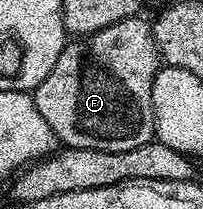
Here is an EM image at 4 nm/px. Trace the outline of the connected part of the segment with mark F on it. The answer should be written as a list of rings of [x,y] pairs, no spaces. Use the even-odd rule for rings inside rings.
[[[141,18],[124,19],[99,29],[94,35],[84,36],[80,41],[66,42],[63,53],[59,53],[59,61],[55,61],[55,69],[51,69],[37,90],[32,92],[39,113],[43,113],[43,121],[51,125],[65,147],[122,151],[154,142],[155,117],[151,105],[151,85],[162,61],[153,40],[150,20]]]

